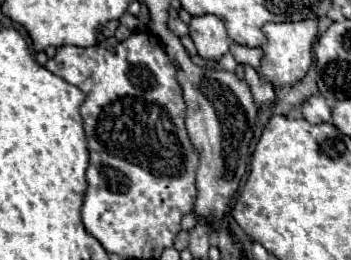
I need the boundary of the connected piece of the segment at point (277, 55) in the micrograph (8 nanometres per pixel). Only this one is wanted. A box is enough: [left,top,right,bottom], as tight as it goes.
[260,19,318,89]

